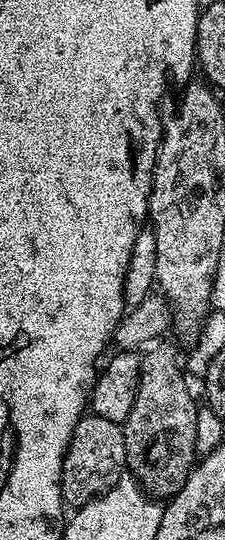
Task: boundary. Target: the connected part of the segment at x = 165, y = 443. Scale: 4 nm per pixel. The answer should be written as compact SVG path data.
M154 350L143 355L136 399L122 425L129 475L154 498L176 495L196 463L199 405L184 382L179 362L172 350Z

